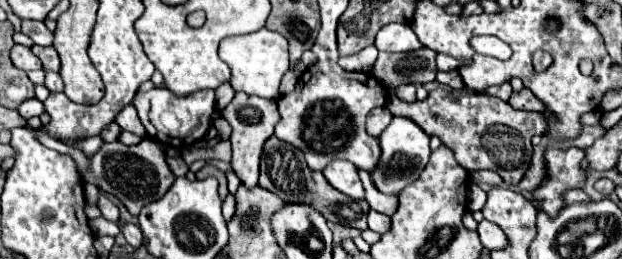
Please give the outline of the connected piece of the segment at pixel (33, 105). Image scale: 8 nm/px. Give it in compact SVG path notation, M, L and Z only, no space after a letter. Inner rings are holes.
M30 98L30 100L24 100L18 108L18 112L24 116L24 118L32 118L32 116L40 116L44 112L44 104L38 100L38 98Z

